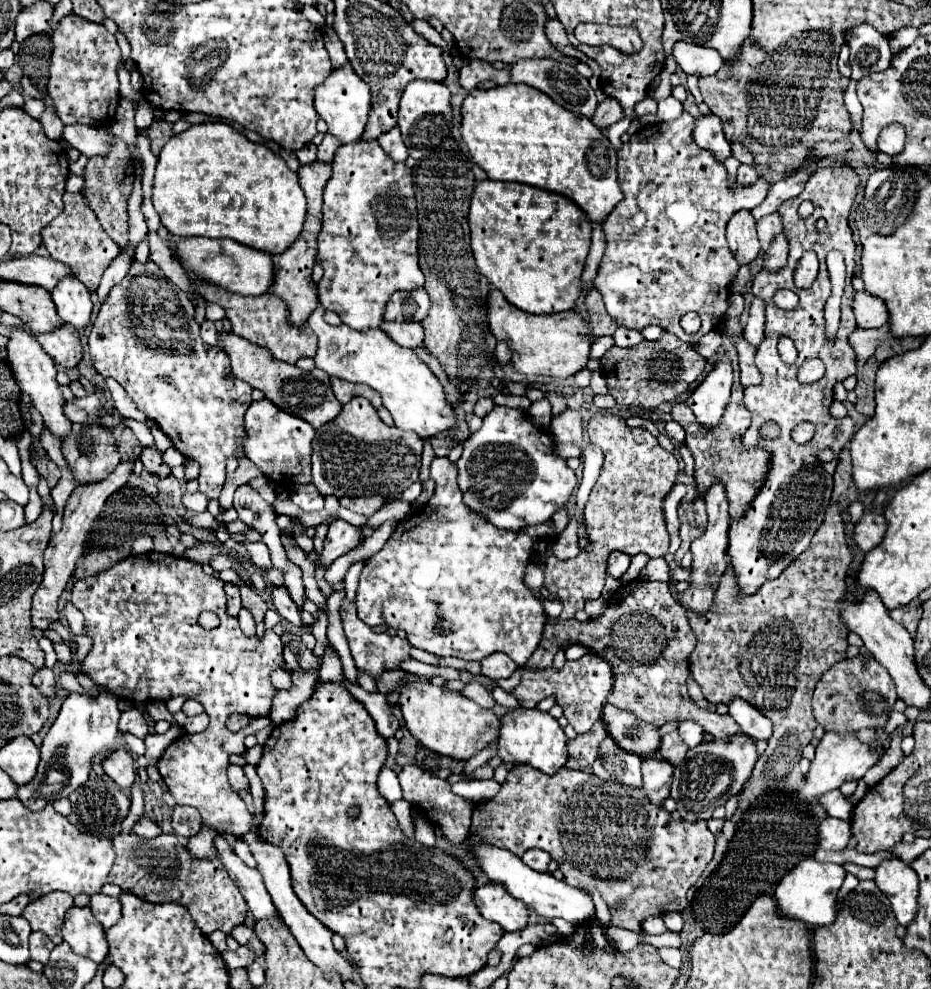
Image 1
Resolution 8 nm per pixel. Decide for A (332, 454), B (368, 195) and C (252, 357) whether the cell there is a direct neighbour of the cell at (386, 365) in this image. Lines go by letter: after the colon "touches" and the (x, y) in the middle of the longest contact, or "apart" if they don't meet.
A: touches (409, 431)
B: touches (357, 329)
C: touches (324, 371)

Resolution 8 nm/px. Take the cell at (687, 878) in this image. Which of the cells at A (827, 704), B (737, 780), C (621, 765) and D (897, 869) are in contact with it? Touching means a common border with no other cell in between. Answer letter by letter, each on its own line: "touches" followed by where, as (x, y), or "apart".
A: apart
B: touches (694, 821)
C: touches (614, 781)
D: apart

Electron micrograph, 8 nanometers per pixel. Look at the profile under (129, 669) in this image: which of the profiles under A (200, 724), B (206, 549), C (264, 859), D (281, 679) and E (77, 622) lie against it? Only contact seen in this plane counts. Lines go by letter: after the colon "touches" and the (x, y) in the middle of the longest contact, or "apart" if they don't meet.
A: touches (204, 728)
B: touches (192, 560)
C: touches (245, 833)
D: touches (269, 677)
E: touches (81, 614)

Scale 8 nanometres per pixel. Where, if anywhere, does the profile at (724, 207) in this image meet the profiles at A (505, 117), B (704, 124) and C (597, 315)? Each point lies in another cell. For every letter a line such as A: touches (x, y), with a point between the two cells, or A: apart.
A: touches (619, 186)
B: touches (701, 146)
C: touches (605, 306)

